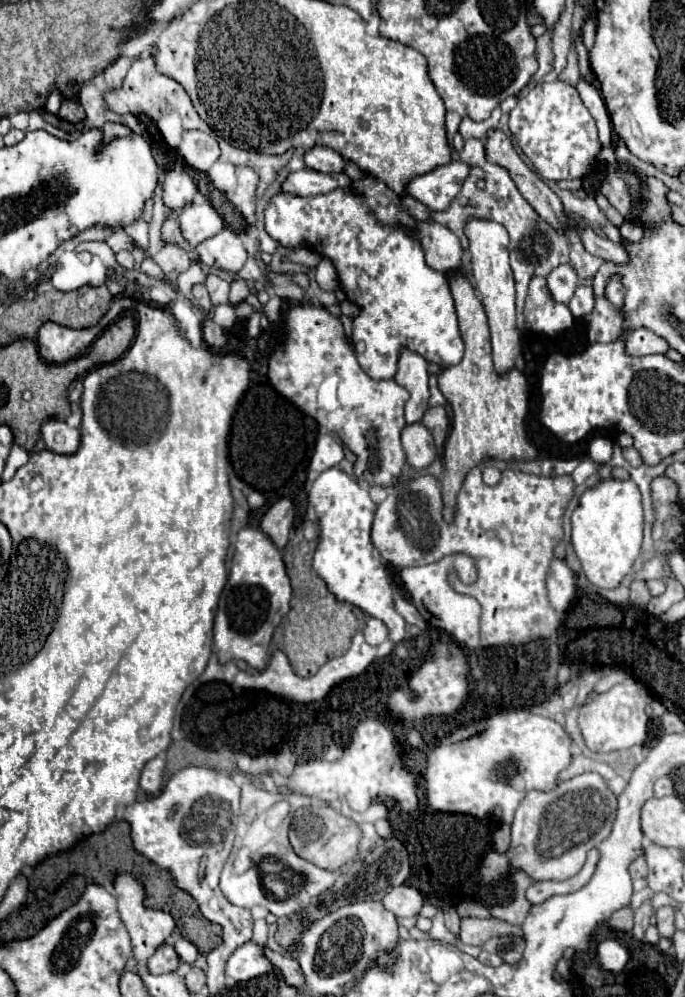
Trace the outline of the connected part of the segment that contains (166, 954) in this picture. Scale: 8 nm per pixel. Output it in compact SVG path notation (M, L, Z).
M161 945L147 961L147 971L151 975L161 975L161 973L169 973L175 971L179 967L179 957L175 953L175 949L171 945Z

